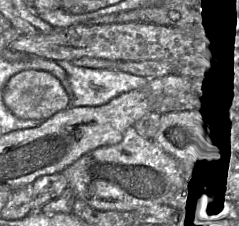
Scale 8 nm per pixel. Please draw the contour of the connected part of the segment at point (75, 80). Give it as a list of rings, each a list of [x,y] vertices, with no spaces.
[[[69,61],[58,65],[68,76],[72,90],[69,107],[100,106],[114,97],[135,89],[143,89],[148,82],[141,77],[119,71],[74,66]]]

